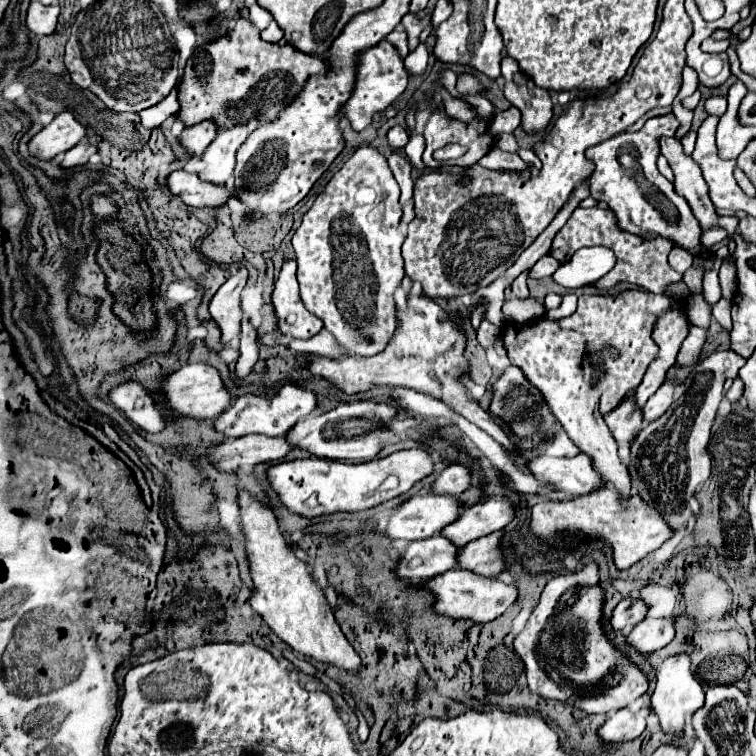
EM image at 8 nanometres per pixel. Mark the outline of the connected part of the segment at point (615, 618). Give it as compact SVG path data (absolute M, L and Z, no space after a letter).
M627 597L623 599L615 609L613 609L613 615L609 619L609 627L613 631L619 631L619 629L631 629L637 621L641 621L647 613L647 605L643 599L633 599L633 597Z

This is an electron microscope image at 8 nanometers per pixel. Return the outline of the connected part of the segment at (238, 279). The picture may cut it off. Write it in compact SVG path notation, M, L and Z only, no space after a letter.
M247 269L231 275L209 301L209 313L221 331L221 343L227 345L239 335L241 321L241 291L247 281Z

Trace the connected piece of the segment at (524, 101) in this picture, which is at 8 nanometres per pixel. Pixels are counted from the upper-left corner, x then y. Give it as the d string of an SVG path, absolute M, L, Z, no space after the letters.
M503 57L501 75L505 79L505 99L521 111L523 131L529 135L545 131L553 119L549 93L533 87L533 83L519 71L519 65L511 57Z

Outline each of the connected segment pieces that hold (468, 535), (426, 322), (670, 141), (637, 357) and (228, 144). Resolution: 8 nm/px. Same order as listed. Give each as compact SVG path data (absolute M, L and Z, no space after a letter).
M509 499L479 501L461 511L457 521L449 523L449 527L443 527L441 535L449 539L453 545L463 547L473 539L503 529L511 521L511 517L513 517L513 503Z
M421 295L407 299L407 311L401 313L401 327L397 329L385 351L381 351L379 355L365 359L357 359L349 355L345 361L333 361L329 357L313 357L313 359L299 357L297 361L303 367L309 367L311 373L333 381L339 389L343 389L349 395L357 391L365 391L371 385L401 385L437 397L455 413L463 415L479 429L489 433L505 449L515 451L509 435L495 423L495 419L487 411L483 411L479 403L465 397L465 389L459 383L459 377L467 371L467 359L463 357L463 347L465 347L463 331L451 325L445 311L435 301Z
M665 137L665 139L659 139L659 147L661 147L661 155L665 155L665 157L667 157L667 161L669 161L669 165L671 165L671 169L673 169L673 173L675 173L675 181L673 181L675 191L687 199L687 203L689 203L689 207L691 207L693 215L695 215L695 217L699 219L699 223L701 223L701 229L723 227L723 229L727 231L729 255L731 255L736 248L733 234L737 231L739 219L737 219L735 215L719 215L719 213L717 213L717 207L713 207L713 201L709 199L709 189L707 189L705 181L701 179L701 169L699 169L699 165L697 165L689 155L685 155L685 153L683 153L683 147L681 147L681 143L679 143L679 141L675 141L673 137Z
M625 289L613 295L581 295L577 311L559 319L561 329L581 331L585 335L587 351L583 365L605 371L599 381L601 387L601 415L613 411L625 397L629 397L641 383L649 363L657 357L657 343L653 343L653 327L661 311L669 311L673 301L665 295L655 295L641 289Z
M233 127L221 131L201 157L201 169L197 173L199 179L205 179L213 185L225 185L227 181L231 181L235 153L245 143L247 137L249 137L247 127Z

